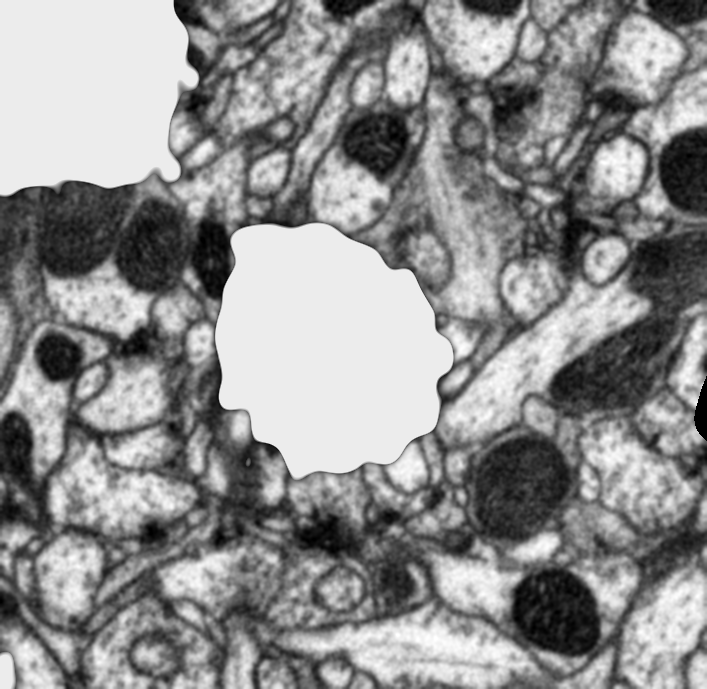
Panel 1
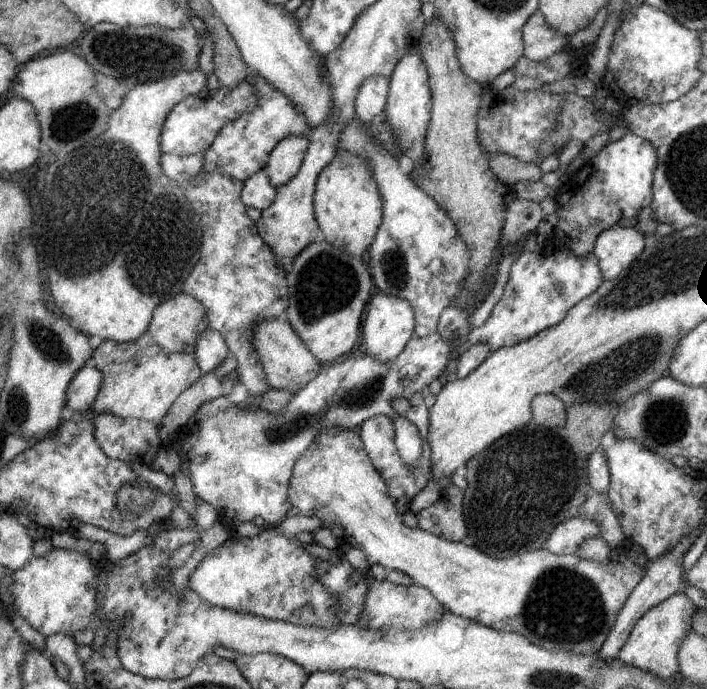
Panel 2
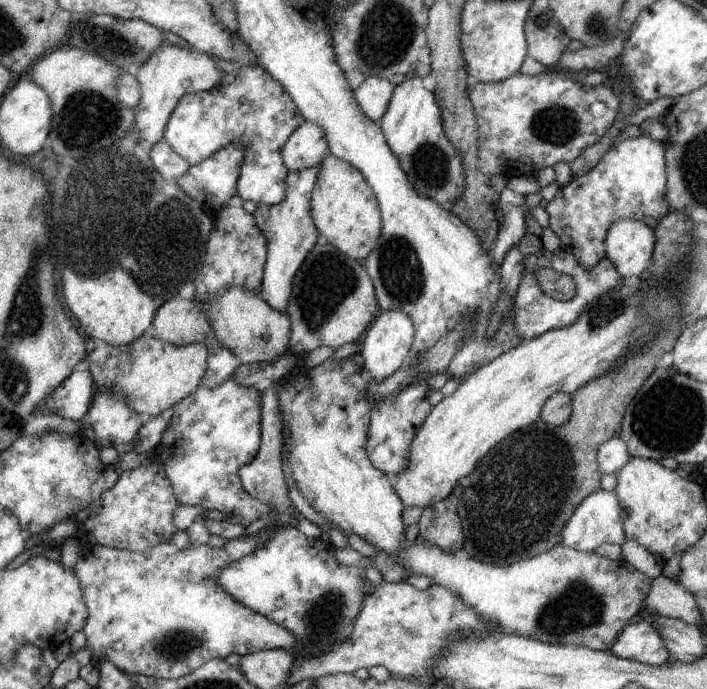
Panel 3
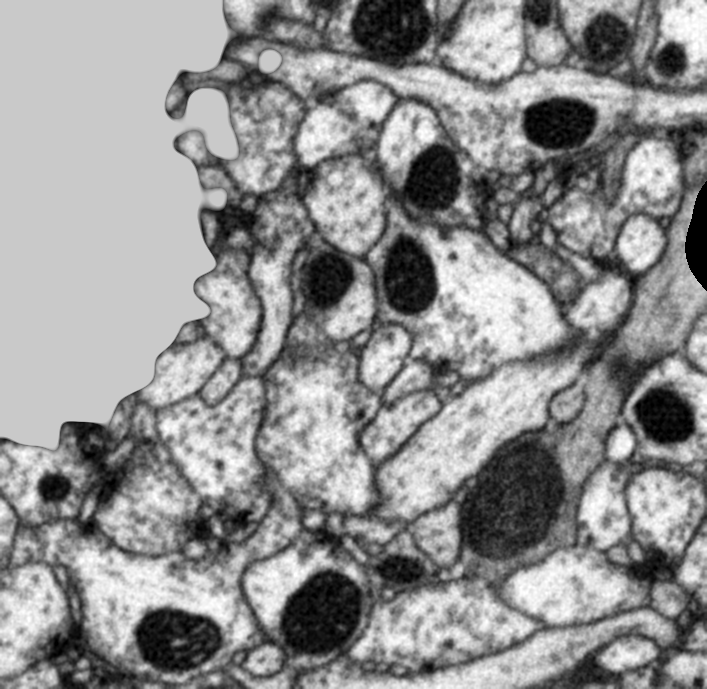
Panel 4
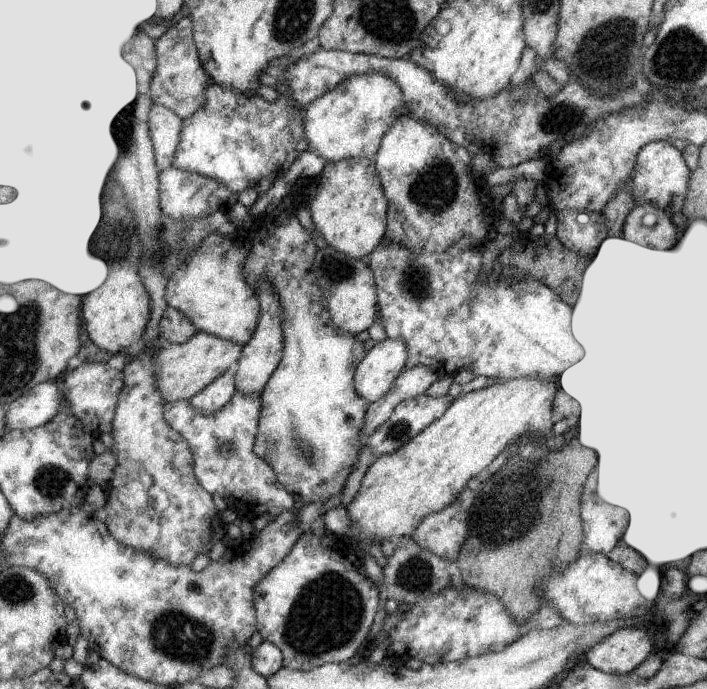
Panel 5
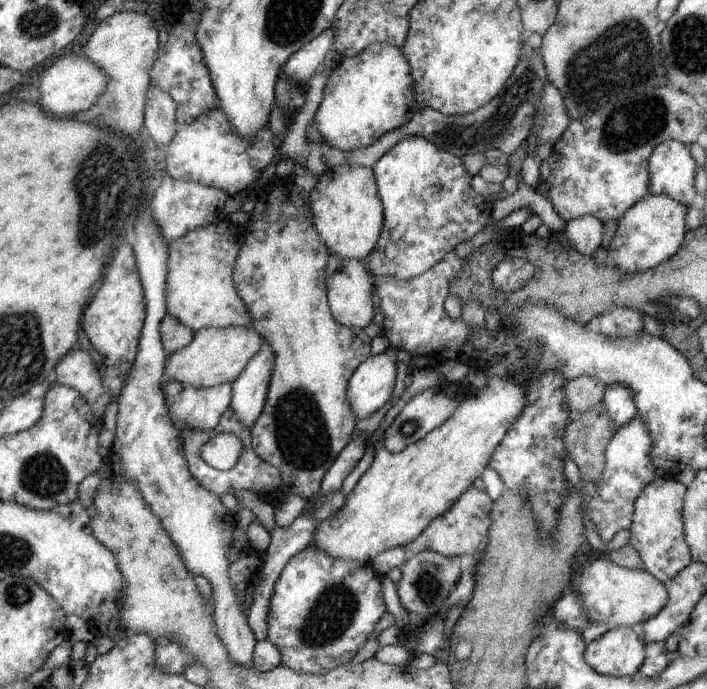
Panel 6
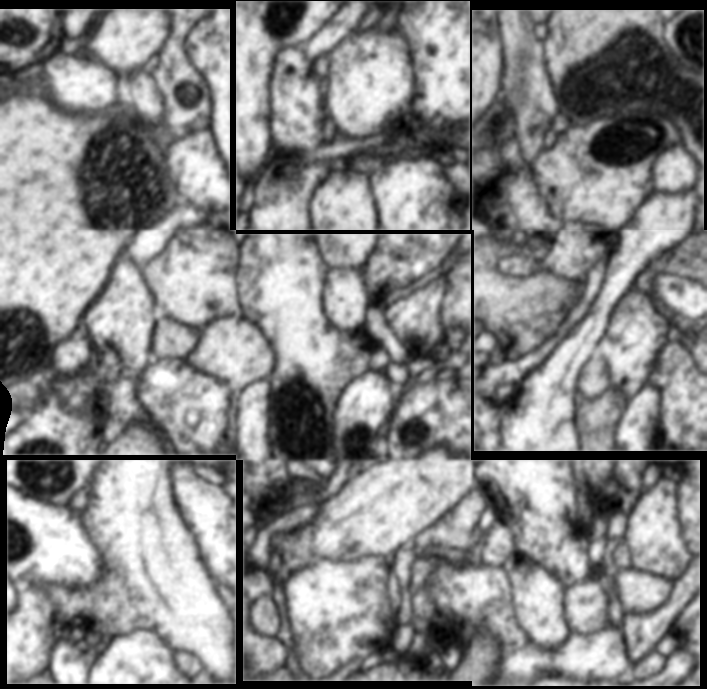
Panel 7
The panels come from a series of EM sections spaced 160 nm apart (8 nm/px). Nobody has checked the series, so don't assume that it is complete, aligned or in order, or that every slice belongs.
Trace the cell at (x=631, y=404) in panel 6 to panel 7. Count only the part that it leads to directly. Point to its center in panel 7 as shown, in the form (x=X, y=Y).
(x=637, y=334)

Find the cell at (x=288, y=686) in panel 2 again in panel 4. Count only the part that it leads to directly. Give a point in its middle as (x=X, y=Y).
(x=268, y=659)

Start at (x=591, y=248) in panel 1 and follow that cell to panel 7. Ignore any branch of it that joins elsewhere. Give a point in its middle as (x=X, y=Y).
(x=529, y=475)

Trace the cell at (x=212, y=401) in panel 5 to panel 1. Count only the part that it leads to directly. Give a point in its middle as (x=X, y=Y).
(x=202, y=342)

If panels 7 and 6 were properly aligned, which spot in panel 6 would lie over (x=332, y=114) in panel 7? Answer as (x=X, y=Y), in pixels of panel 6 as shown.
(x=334, y=114)

